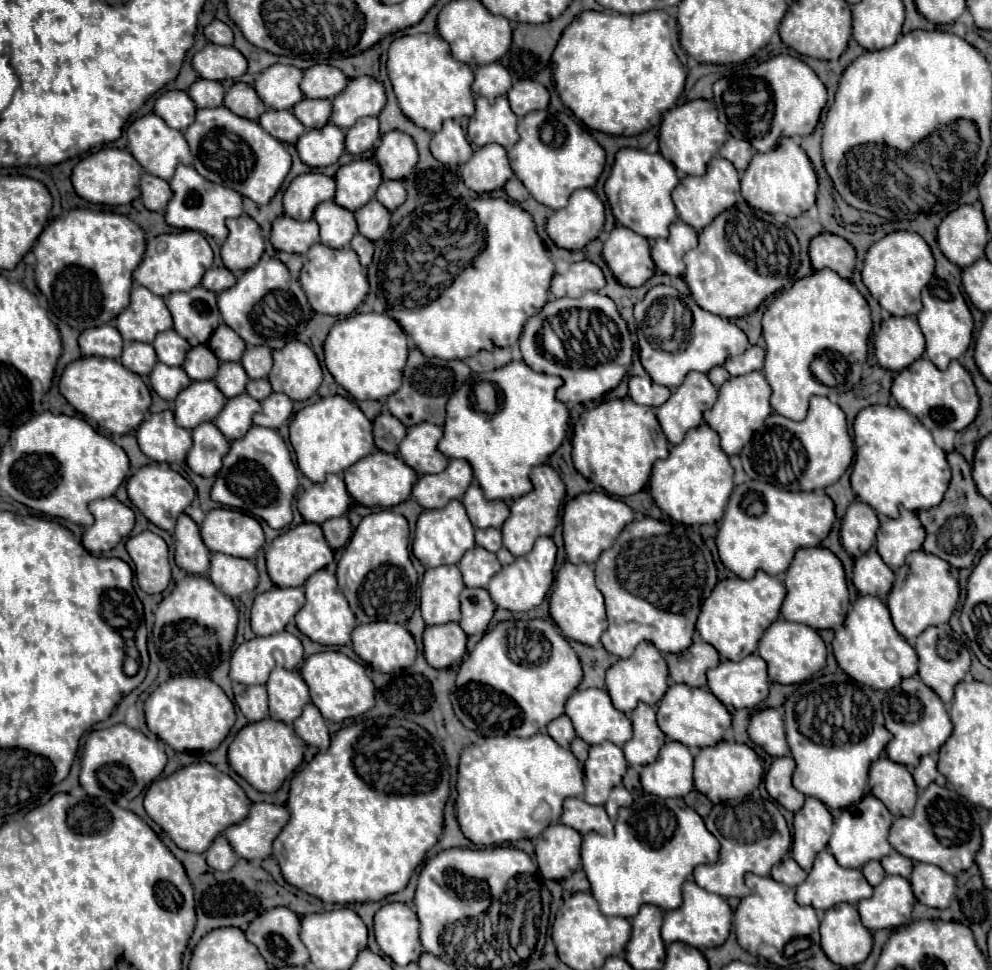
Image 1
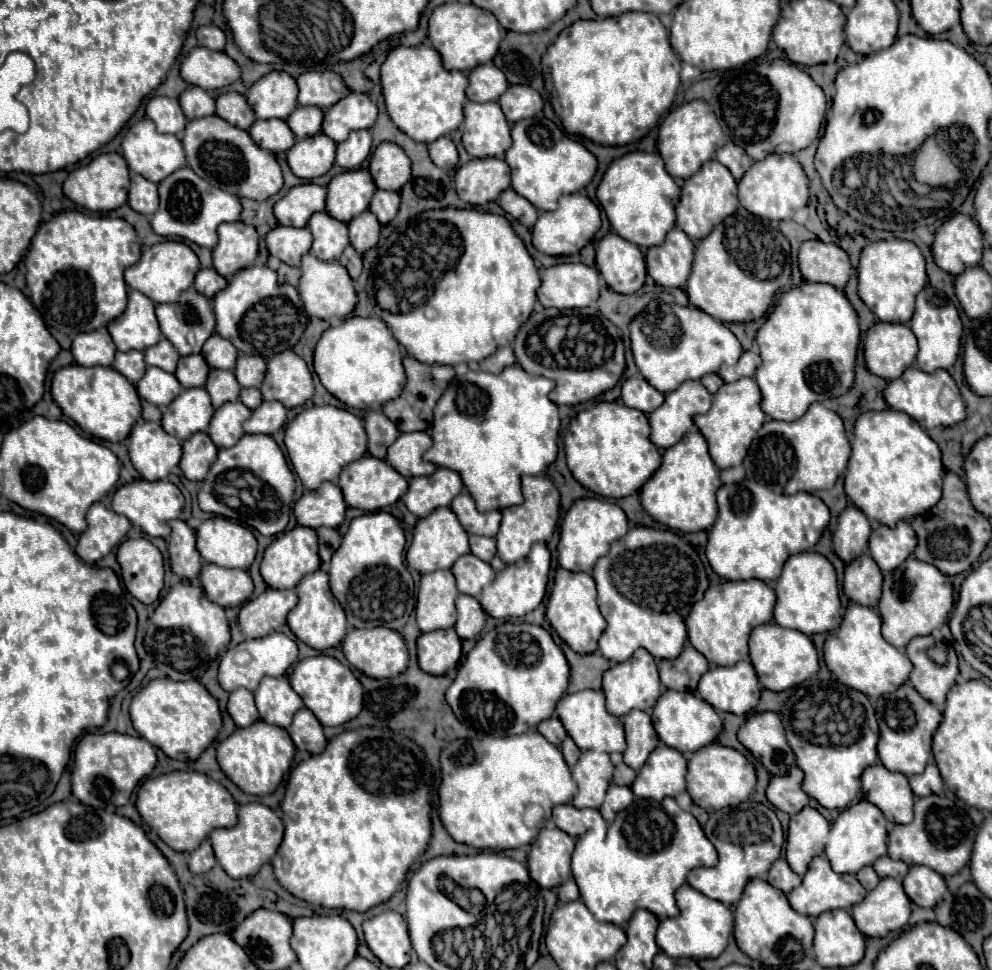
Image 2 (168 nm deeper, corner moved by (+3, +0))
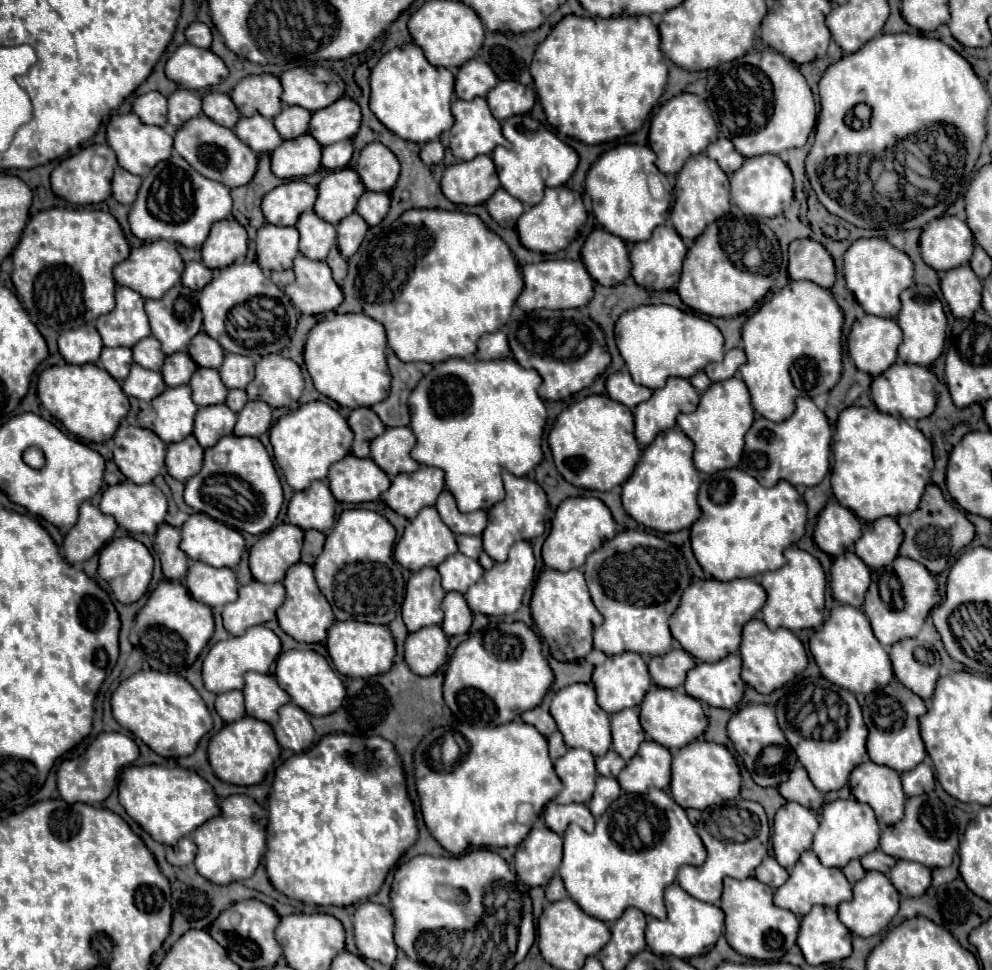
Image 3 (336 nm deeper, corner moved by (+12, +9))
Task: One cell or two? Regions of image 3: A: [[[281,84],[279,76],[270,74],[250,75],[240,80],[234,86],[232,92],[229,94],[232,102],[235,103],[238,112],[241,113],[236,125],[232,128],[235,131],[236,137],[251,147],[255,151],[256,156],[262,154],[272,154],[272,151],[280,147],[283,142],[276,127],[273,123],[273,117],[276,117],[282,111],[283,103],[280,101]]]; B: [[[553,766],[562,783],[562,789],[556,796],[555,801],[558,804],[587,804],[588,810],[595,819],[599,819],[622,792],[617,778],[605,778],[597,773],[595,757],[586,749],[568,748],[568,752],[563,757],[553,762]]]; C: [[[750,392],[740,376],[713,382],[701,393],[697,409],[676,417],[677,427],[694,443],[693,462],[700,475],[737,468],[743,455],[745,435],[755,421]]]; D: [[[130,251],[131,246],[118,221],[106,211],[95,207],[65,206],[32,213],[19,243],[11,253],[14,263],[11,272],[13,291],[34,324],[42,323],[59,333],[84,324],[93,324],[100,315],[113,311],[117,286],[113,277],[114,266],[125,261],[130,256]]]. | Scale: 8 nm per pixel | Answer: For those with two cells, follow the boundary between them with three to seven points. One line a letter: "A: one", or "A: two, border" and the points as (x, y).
A: two, border (241, 116), (252, 116), (259, 113), (272, 119)
B: two, border (599, 775), (595, 779), (592, 796), (587, 804)
C: one
D: one

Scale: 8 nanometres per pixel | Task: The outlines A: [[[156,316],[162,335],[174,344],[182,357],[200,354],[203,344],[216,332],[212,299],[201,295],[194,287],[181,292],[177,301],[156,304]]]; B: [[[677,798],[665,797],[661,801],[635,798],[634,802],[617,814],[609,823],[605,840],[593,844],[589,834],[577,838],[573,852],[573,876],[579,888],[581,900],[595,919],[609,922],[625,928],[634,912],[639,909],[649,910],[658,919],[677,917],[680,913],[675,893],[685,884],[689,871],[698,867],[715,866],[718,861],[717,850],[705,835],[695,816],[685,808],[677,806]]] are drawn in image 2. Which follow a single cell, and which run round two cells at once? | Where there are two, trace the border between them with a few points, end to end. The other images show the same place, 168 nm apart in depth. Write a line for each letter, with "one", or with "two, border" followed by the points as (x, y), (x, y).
A: one
B: one

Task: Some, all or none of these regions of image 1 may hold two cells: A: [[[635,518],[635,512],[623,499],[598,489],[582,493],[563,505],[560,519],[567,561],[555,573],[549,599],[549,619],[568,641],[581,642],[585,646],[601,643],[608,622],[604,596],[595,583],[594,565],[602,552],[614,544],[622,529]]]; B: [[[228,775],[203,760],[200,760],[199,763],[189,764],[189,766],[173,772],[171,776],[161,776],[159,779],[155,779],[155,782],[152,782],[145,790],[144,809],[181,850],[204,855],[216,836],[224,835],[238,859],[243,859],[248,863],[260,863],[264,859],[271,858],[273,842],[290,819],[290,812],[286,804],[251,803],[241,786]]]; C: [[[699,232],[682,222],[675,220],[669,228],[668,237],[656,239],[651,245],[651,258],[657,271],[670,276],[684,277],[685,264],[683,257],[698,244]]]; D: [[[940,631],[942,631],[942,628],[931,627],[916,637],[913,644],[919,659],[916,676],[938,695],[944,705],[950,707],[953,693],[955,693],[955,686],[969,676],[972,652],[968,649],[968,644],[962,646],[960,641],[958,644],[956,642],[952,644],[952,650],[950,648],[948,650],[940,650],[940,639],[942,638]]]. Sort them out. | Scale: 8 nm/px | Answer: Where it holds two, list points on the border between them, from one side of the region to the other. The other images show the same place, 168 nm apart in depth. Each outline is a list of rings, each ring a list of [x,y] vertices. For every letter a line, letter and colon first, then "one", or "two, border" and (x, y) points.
A: two, border (567, 561), (573, 563), (585, 562), (593, 566)
B: two, border (251, 803), (245, 818), (229, 825), (222, 832), (223, 834)
C: one
D: one

